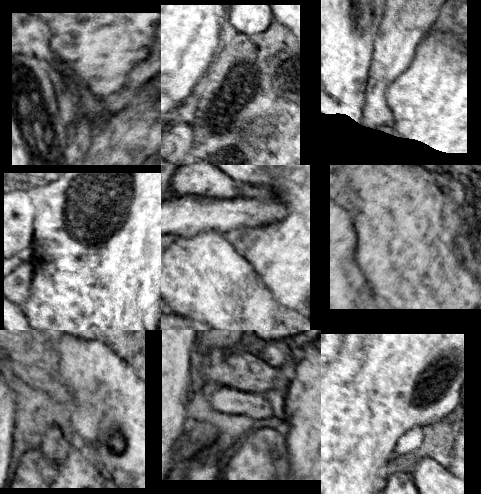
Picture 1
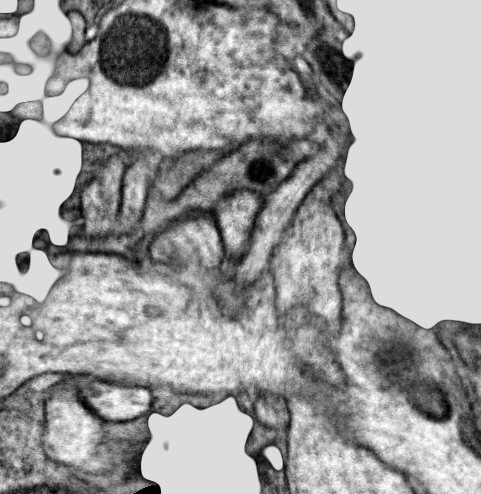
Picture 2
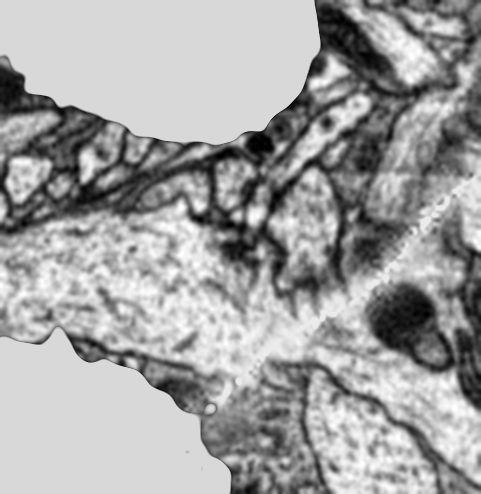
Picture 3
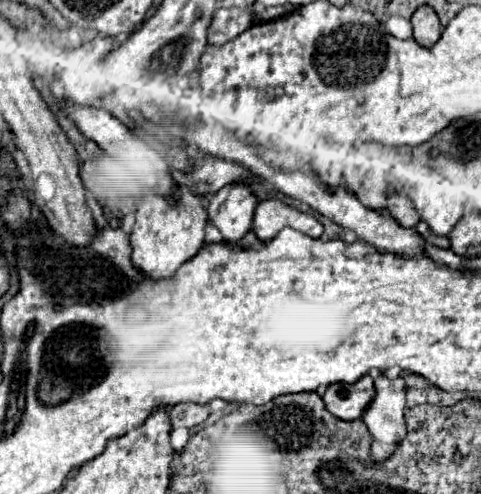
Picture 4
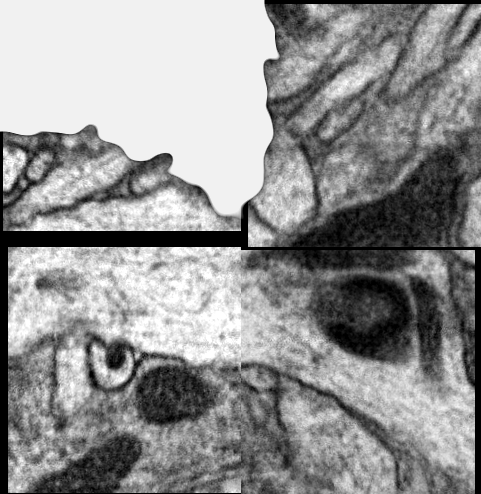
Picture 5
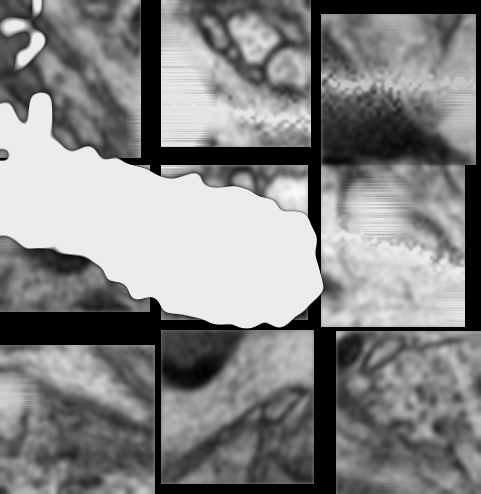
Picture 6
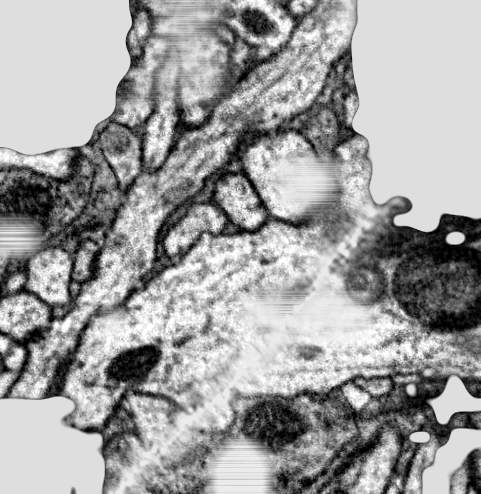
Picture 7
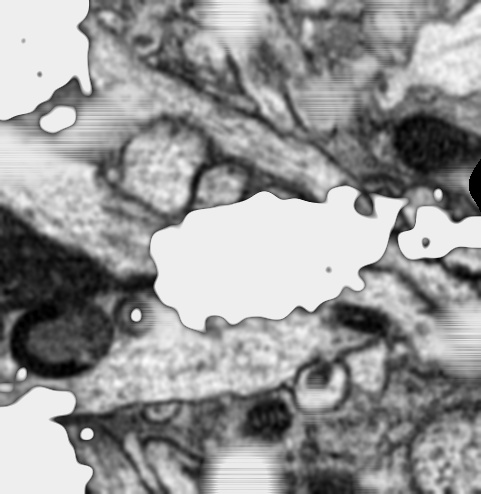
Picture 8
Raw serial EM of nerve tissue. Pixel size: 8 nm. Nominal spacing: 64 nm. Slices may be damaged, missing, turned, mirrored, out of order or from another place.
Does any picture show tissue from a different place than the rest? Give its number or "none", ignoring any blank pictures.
none

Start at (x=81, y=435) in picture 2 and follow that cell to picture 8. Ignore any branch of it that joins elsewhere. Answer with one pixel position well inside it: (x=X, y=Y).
(x=367, y=365)

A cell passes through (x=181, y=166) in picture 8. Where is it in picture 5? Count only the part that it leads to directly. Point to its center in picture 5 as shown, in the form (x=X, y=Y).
(x=276, y=172)

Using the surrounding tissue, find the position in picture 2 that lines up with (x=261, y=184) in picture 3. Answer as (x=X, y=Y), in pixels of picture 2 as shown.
(x=267, y=210)

